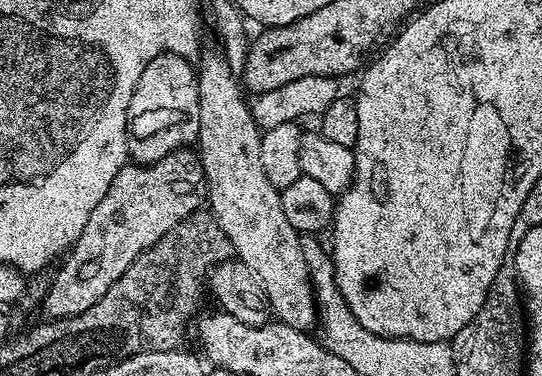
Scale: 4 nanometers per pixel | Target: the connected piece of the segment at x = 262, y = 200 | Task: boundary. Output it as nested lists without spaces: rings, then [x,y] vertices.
[[[216,51],[201,57],[196,84],[200,102],[198,154],[204,169],[206,203],[212,206],[210,214],[232,242],[235,258],[250,265],[262,281],[271,314],[299,331],[315,328],[318,300],[302,253],[301,236],[286,218],[280,192],[266,181],[260,148],[262,128],[252,115],[249,100],[244,100],[241,84],[232,77],[231,65]]]

